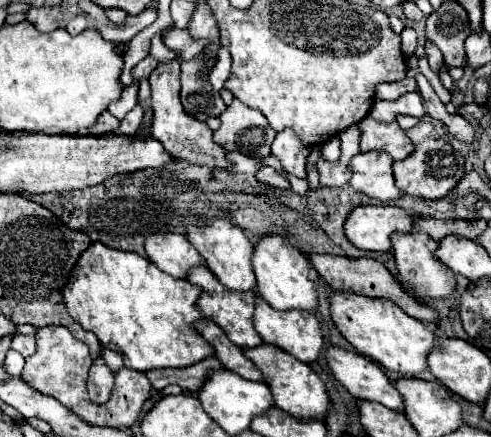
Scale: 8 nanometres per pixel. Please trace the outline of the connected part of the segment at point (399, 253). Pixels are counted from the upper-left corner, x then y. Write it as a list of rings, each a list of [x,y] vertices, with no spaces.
[[[410,231],[410,233],[394,233],[392,235],[392,249],[396,267],[400,271],[402,281],[410,285],[410,289],[416,293],[416,297],[430,297],[430,299],[446,299],[456,289],[456,275],[440,263],[440,259],[434,257],[434,249],[438,243],[434,243],[424,231]]]

